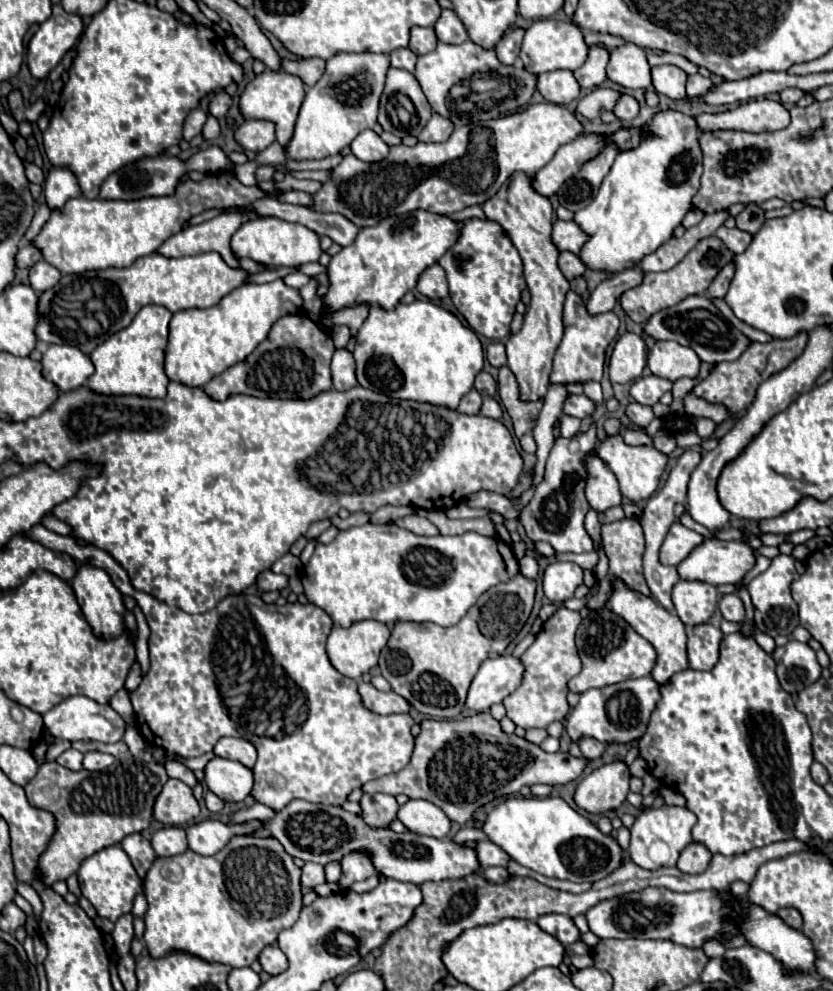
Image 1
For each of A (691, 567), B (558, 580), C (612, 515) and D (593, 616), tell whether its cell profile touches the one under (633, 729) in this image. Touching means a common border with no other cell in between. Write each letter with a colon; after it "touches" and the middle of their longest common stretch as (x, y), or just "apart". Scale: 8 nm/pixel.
A: apart
B: apart
C: apart
D: touches (614, 683)

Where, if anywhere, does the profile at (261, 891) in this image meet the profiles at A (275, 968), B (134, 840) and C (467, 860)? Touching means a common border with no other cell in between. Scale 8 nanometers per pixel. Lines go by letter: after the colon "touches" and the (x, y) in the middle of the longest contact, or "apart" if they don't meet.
A: touches (263, 950)
B: touches (150, 867)
C: touches (276, 842)

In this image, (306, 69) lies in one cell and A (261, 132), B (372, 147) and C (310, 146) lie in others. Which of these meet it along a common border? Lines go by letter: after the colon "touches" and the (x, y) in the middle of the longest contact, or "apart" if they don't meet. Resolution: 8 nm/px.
A: apart
B: apart
C: touches (320, 77)

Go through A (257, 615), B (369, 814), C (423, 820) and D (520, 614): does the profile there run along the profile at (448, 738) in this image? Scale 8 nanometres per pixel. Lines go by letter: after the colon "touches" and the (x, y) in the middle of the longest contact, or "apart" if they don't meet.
A: touches (396, 771)
B: touches (380, 792)
C: touches (435, 805)
D: touches (446, 719)

